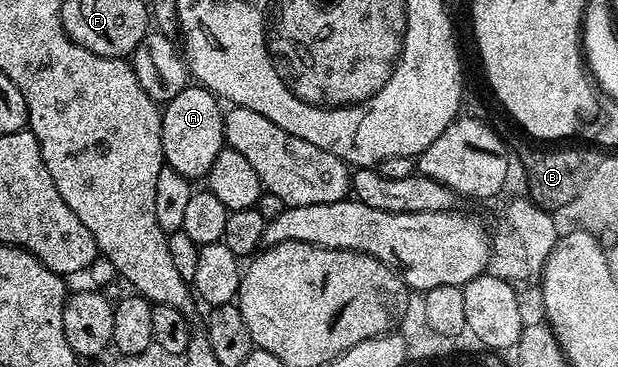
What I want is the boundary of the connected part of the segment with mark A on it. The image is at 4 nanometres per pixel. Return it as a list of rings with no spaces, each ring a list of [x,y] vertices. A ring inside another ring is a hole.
[[[201,84],[183,85],[181,92],[170,97],[161,107],[162,111],[162,156],[167,167],[180,176],[196,180],[205,179],[212,168],[212,160],[224,149],[223,107],[213,92]]]

